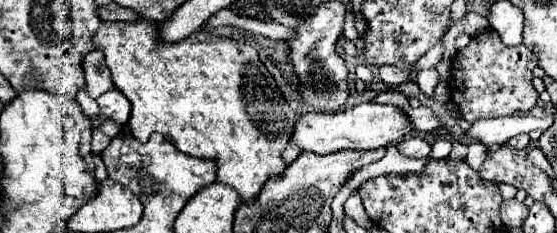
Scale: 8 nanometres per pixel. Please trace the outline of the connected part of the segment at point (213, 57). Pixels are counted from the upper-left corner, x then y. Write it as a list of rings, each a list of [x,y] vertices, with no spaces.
[[[138,19],[134,23],[128,23],[128,21],[104,21],[102,27],[96,31],[94,35],[94,47],[100,49],[106,57],[106,65],[108,69],[112,71],[112,81],[116,85],[118,91],[124,93],[124,97],[132,103],[132,113],[130,113],[130,133],[134,139],[138,141],[148,141],[148,137],[152,133],[162,133],[166,139],[170,139],[182,153],[188,153],[192,157],[206,157],[206,159],[216,159],[218,161],[218,177],[216,181],[222,181],[234,189],[238,189],[238,195],[244,203],[252,203],[256,199],[256,195],[260,193],[260,189],[264,187],[266,179],[270,175],[276,175],[276,173],[282,173],[286,163],[284,159],[280,157],[282,149],[288,145],[288,139],[294,131],[294,123],[296,123],[296,113],[290,109],[290,105],[286,103],[284,95],[280,93],[274,77],[268,73],[268,69],[264,67],[264,63],[260,61],[258,57],[258,51],[248,45],[246,41],[236,41],[236,39],[230,39],[230,37],[216,37],[216,35],[208,35],[204,33],[202,29],[194,31],[192,35],[188,35],[186,39],[182,41],[166,41],[162,39],[160,35],[160,29],[162,29],[162,23],[164,21],[150,21],[150,19]]]

